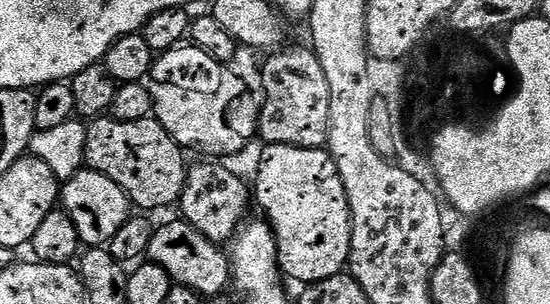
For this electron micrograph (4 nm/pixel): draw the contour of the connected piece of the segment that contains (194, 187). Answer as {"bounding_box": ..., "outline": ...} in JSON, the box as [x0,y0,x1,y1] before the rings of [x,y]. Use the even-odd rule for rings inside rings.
{"bounding_box":[179,161,251,245],"outline":[[[201,161],[188,168],[179,200],[180,218],[191,224],[203,237],[218,245],[225,245],[236,235],[246,218],[245,209],[251,201],[251,191],[229,167],[220,167],[217,161]],[[245,215],[245,216],[244,216]]]}

